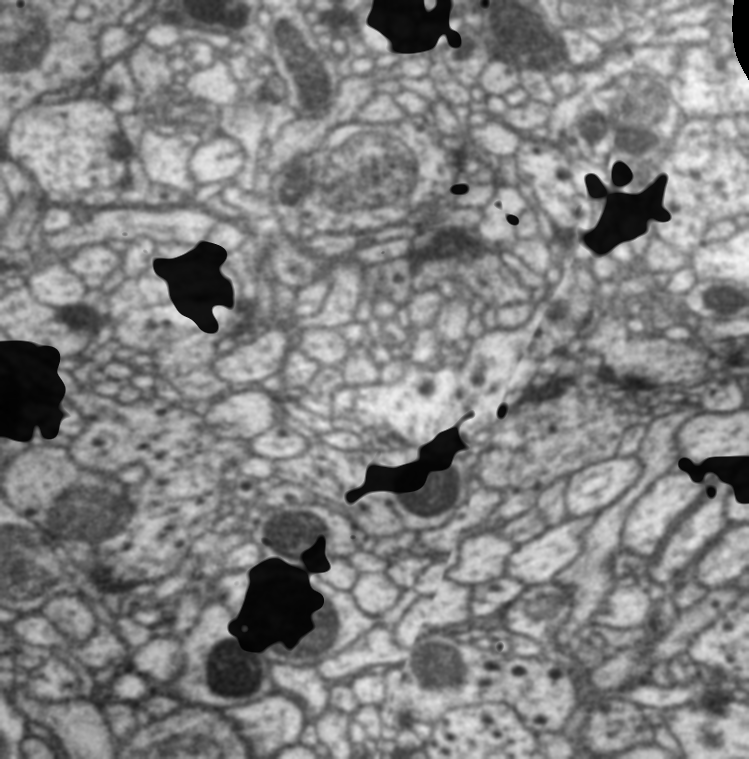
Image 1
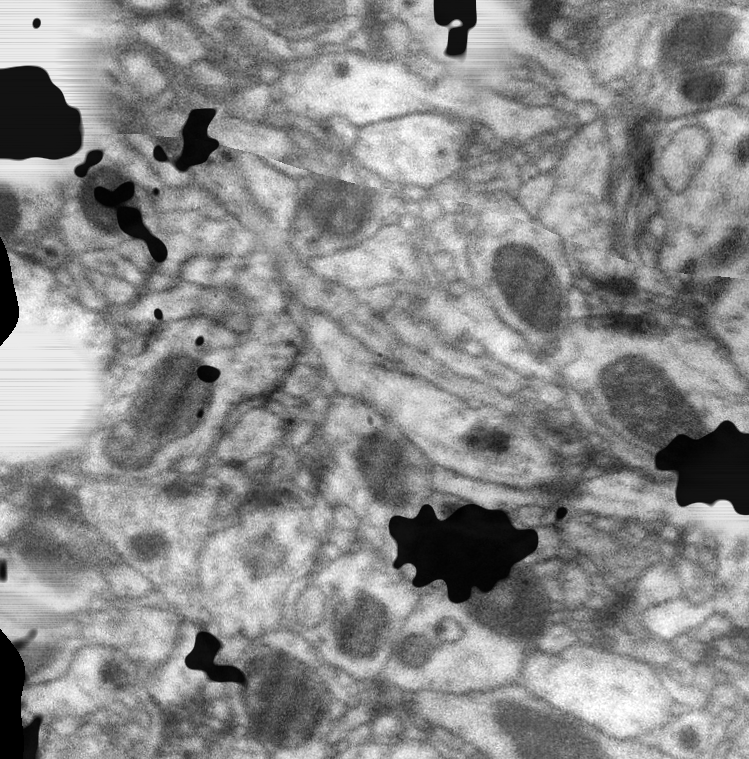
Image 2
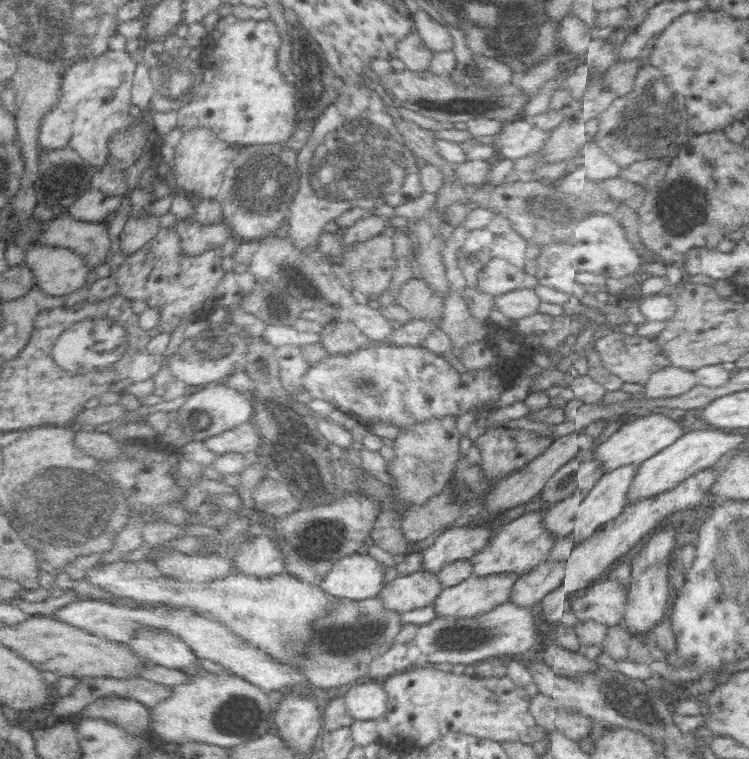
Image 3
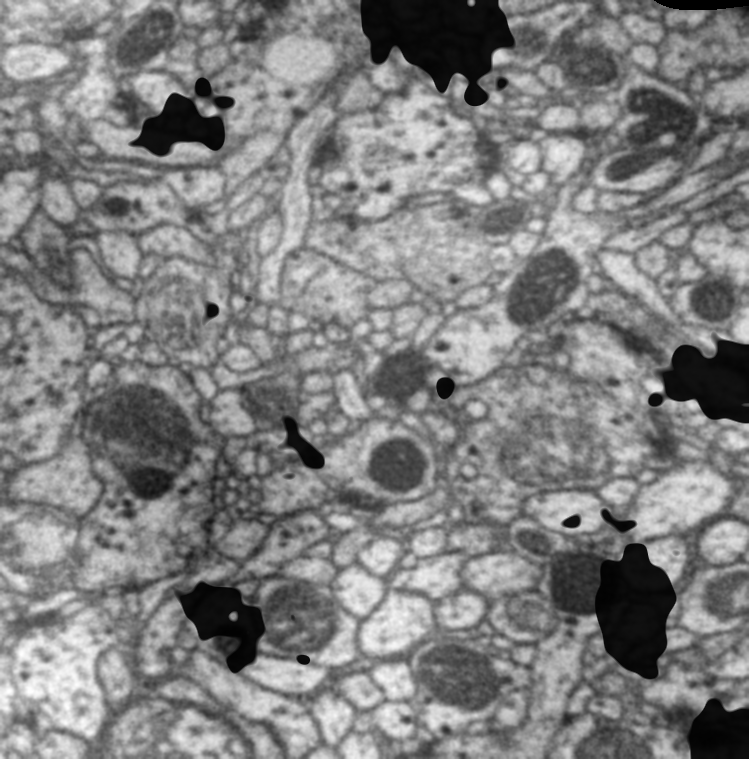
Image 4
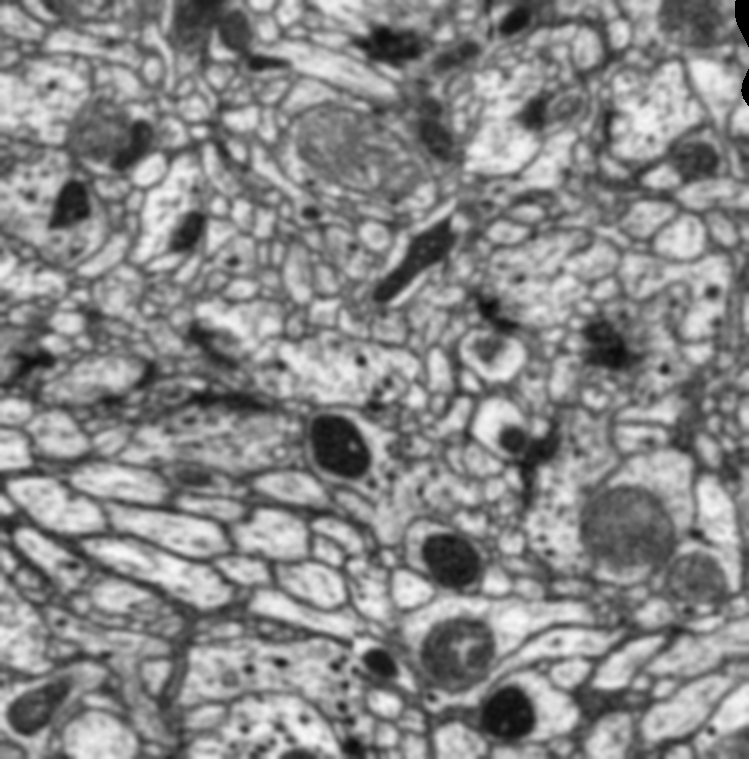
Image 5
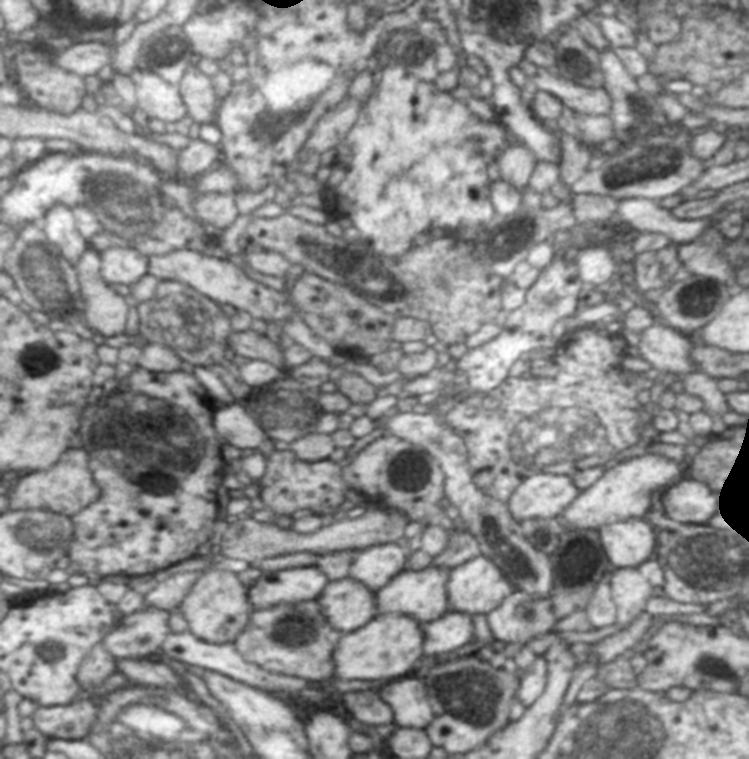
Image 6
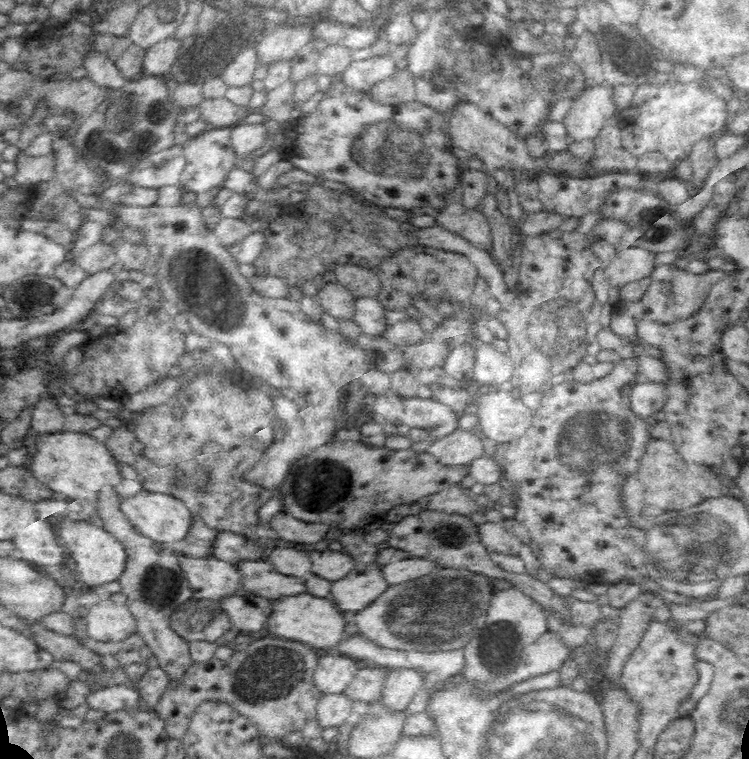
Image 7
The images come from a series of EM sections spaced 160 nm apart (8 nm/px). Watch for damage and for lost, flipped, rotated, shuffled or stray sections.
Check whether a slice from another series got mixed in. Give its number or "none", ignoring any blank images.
2

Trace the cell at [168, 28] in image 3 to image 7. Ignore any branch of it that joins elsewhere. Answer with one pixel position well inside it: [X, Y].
[586, 57]

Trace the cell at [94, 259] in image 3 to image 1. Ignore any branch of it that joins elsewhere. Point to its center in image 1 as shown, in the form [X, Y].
[95, 263]

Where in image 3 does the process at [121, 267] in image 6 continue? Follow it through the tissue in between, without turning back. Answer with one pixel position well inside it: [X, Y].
[61, 275]

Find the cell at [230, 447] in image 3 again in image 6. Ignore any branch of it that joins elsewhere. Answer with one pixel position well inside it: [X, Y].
[316, 446]

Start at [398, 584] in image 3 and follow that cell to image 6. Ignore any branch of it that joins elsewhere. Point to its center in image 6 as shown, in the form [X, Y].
[346, 606]

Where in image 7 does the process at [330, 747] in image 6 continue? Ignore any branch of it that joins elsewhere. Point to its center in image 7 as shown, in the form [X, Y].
[403, 684]

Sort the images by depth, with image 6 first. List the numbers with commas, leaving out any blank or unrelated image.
6, 4, 7, 1, 5, 3

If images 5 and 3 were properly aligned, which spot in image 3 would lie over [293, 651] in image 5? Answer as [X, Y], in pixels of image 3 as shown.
[461, 684]

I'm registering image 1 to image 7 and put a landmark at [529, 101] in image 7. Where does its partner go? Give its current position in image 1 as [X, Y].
[223, 131]

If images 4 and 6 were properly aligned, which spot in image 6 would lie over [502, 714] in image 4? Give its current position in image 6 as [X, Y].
[508, 723]

